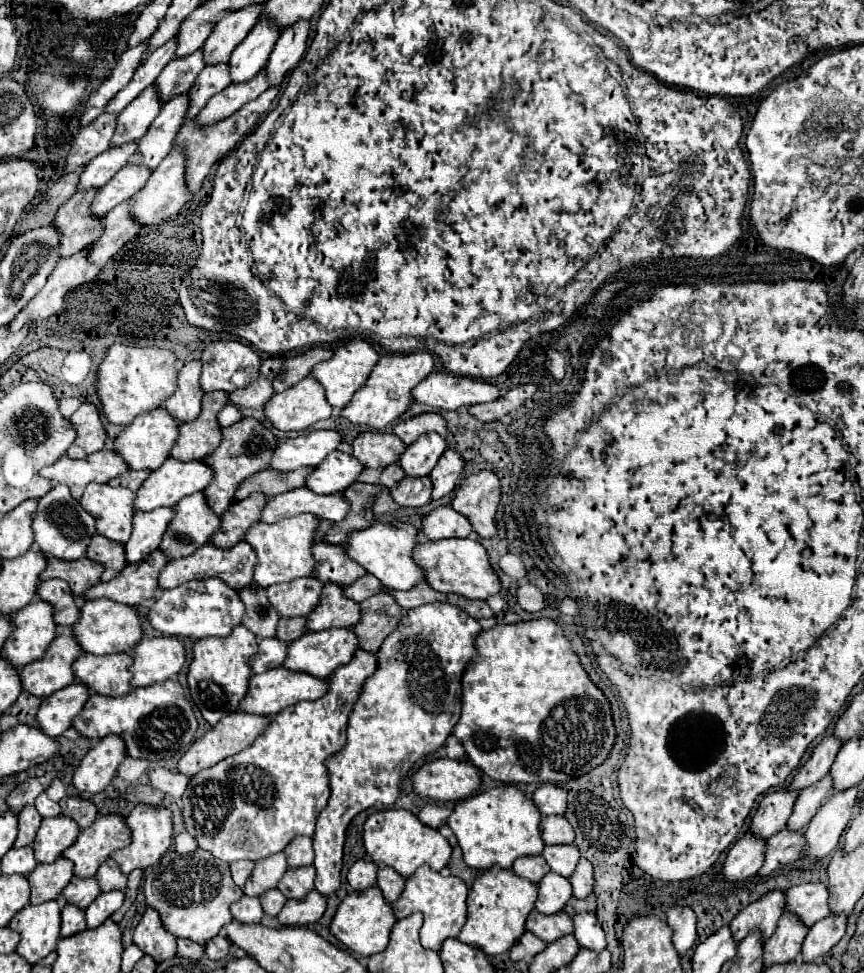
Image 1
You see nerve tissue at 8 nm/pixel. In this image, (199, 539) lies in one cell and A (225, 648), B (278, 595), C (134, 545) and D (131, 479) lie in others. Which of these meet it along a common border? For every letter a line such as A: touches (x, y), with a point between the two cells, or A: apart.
A: apart
B: apart
C: touches (165, 528)
D: apart

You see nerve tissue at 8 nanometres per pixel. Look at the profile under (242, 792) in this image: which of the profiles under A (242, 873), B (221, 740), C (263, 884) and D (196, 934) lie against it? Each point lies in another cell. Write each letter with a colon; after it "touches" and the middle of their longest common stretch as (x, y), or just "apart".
A: touches (242, 859)
B: touches (236, 753)
C: touches (269, 855)
D: touches (213, 854)

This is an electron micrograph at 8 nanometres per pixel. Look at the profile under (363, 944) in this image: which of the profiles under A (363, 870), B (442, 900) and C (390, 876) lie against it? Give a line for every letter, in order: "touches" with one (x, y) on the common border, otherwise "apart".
A: touches (362, 890)
B: touches (393, 912)
C: touches (381, 894)

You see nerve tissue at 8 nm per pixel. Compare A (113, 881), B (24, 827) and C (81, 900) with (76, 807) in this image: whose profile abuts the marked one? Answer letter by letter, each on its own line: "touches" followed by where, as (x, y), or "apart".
A: apart
B: apart
C: apart

